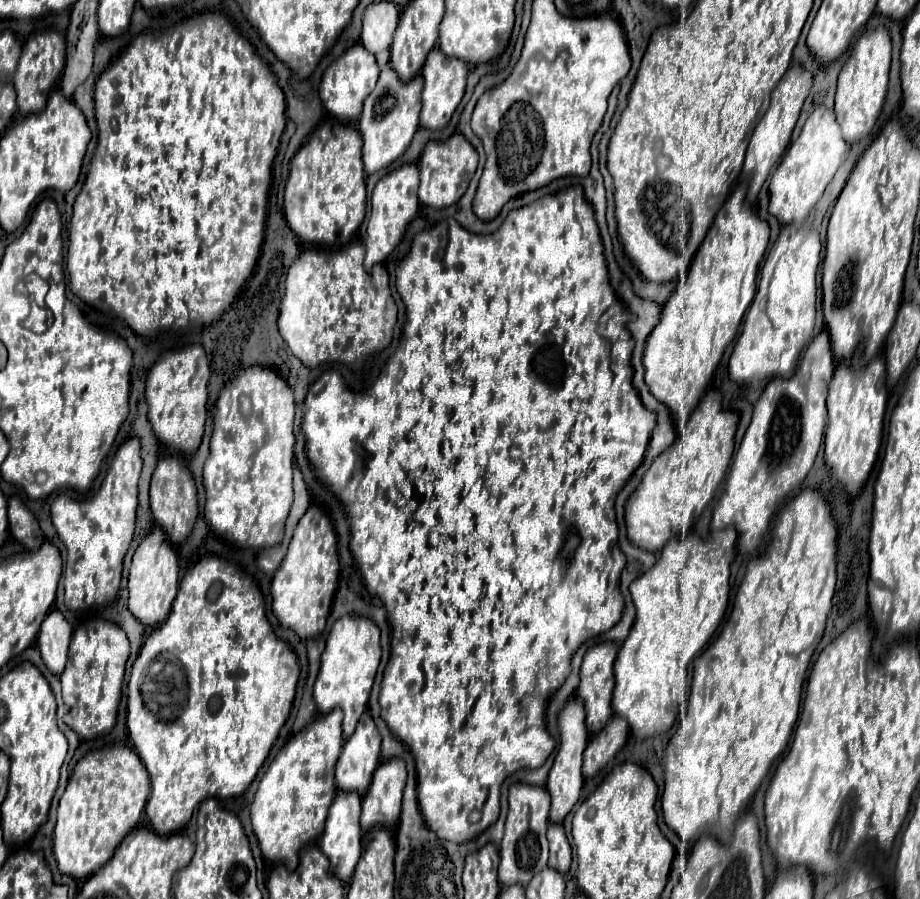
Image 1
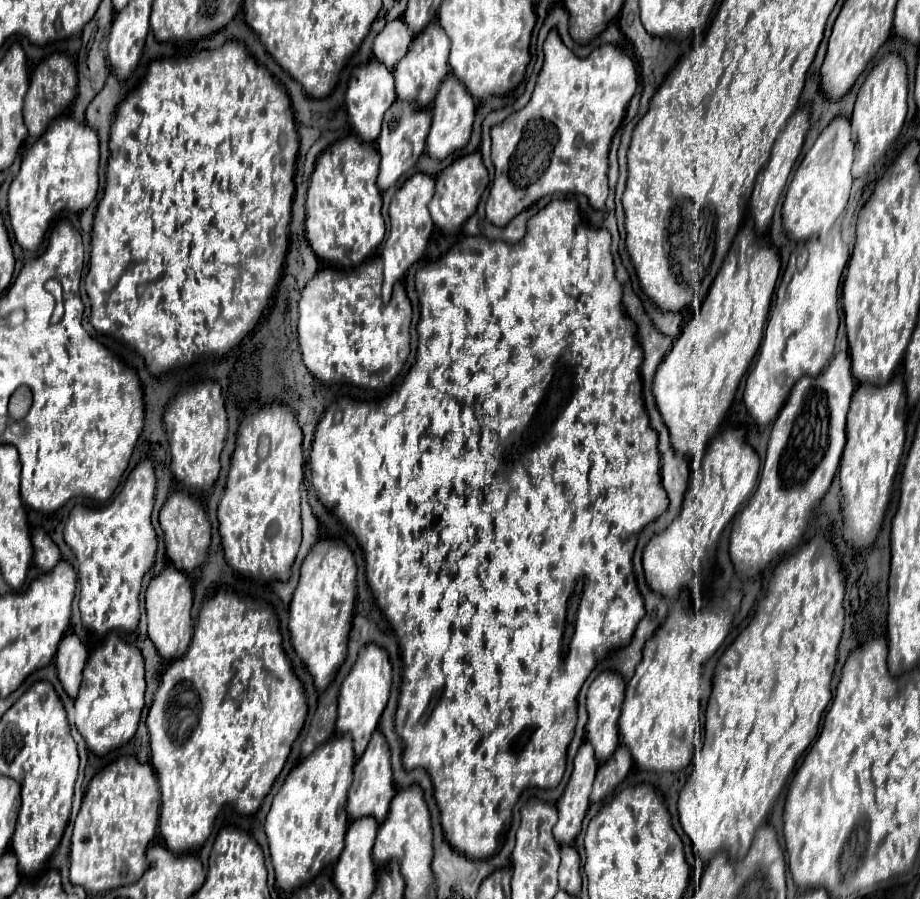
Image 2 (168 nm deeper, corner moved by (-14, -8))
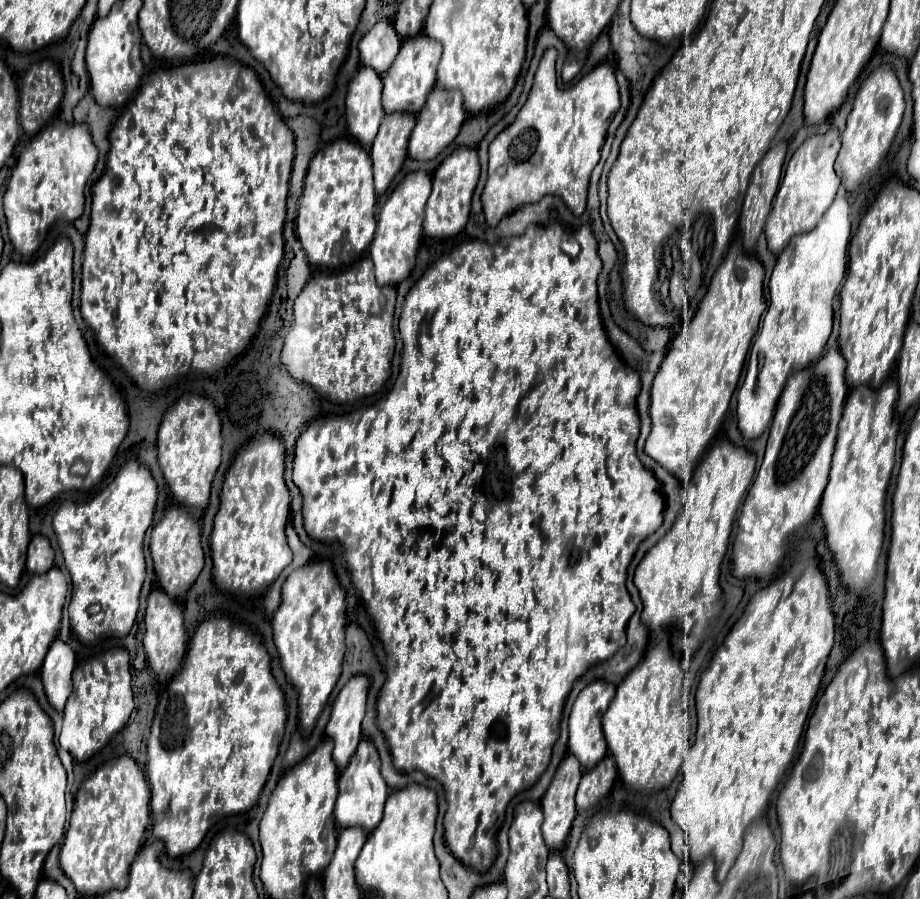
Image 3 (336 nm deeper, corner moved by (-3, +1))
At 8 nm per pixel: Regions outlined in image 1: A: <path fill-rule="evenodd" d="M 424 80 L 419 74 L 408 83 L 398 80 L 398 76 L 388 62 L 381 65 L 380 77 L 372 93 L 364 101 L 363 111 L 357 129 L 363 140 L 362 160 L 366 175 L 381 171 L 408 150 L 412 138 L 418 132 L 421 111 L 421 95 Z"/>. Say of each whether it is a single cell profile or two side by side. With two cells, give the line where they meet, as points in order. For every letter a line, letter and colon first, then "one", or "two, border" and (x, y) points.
A: one

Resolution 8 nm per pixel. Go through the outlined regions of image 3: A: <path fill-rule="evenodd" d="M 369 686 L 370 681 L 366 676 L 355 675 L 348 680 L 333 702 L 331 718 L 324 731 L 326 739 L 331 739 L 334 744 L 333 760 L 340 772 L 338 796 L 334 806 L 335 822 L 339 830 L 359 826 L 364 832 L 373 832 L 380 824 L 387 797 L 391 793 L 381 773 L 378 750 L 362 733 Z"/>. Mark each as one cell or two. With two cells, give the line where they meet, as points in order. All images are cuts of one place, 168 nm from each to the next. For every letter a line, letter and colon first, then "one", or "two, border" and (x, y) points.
A: two, border (364, 738), (358, 743), (347, 765), (340, 772)

